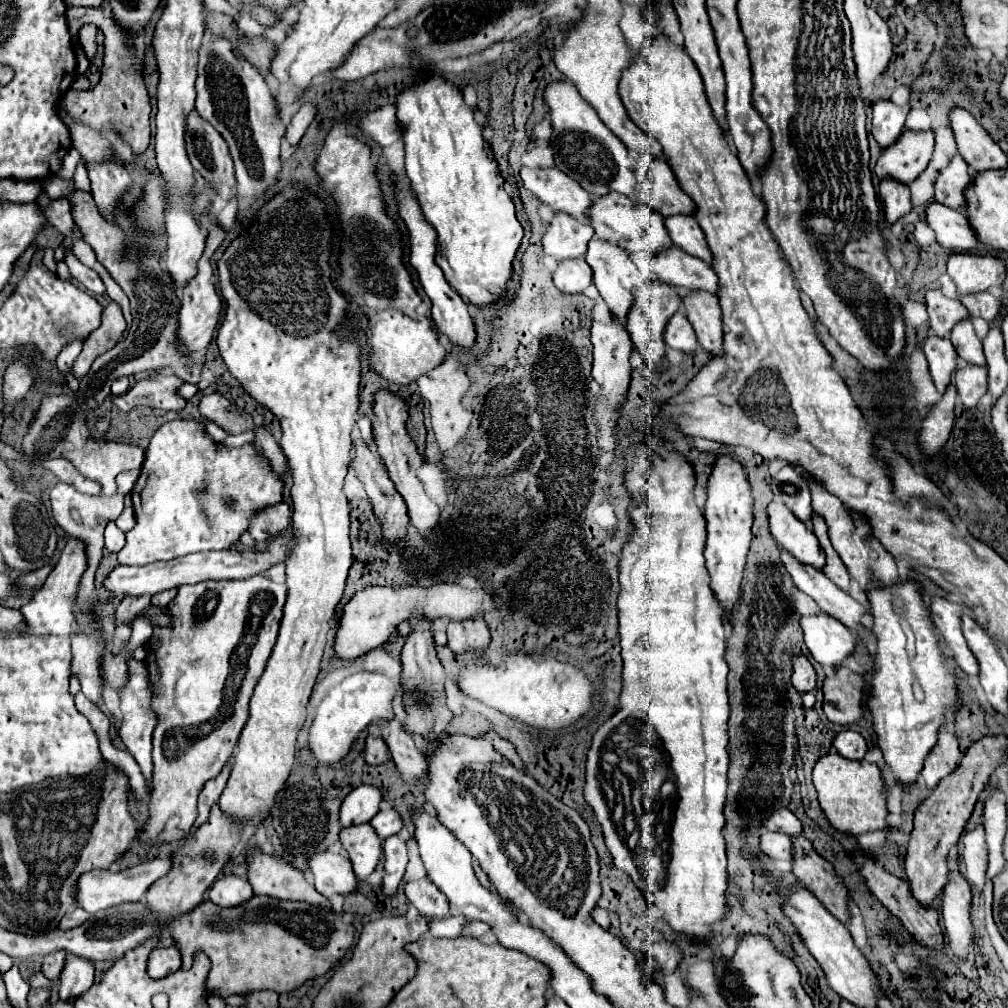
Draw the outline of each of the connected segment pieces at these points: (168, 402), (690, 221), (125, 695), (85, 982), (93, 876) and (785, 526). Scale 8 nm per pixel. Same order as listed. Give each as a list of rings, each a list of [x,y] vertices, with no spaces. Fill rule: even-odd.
[[[156,371],[150,377],[138,381],[128,393],[124,395],[110,395],[112,403],[122,409],[130,411],[136,405],[148,405],[156,409],[166,411],[180,411],[184,409],[186,401],[178,395],[178,389],[184,385],[184,381],[168,371]]]
[[[686,215],[668,217],[666,227],[668,227],[668,233],[676,247],[680,247],[688,255],[694,255],[694,257],[702,259],[704,263],[712,265],[712,259],[714,259],[712,251],[706,243],[706,235],[704,235],[702,227],[696,223],[694,217],[686,217]]]
[[[134,657],[132,659],[128,659],[128,683],[120,689],[120,711],[122,711],[122,725],[120,725],[120,729],[118,729],[118,735],[120,735],[120,739],[122,739],[122,743],[126,745],[126,749],[130,751],[130,755],[136,759],[136,763],[140,765],[140,769],[142,769],[142,775],[144,775],[144,779],[148,781],[148,785],[150,785],[150,781],[152,781],[152,731],[154,731],[154,727],[156,727],[156,713],[152,711],[152,707],[150,707],[150,699],[152,699],[152,685],[150,685],[150,679],[148,679],[148,669],[146,669],[146,663],[142,663],[142,661],[136,661]]]
[[[76,955],[66,957],[64,971],[60,975],[60,1001],[72,1001],[84,995],[94,983],[94,967],[90,961]]]
[[[156,857],[152,861],[146,861],[146,863],[140,863],[140,865],[134,865],[130,869],[124,869],[124,871],[118,871],[118,873],[110,873],[110,871],[102,871],[102,869],[96,869],[96,871],[90,871],[90,873],[84,873],[78,881],[78,905],[84,907],[90,915],[98,913],[98,911],[104,911],[108,907],[114,907],[114,905],[120,905],[120,903],[134,903],[134,901],[142,901],[144,899],[144,889],[148,889],[154,881],[158,881],[160,877],[168,875],[172,867],[172,861],[168,857]]]
[[[772,501],[768,507],[768,517],[770,533],[780,547],[790,551],[802,563],[810,563],[818,569],[824,567],[826,559],[816,535],[806,527],[806,523],[800,523],[800,519],[796,519],[784,503]]]

